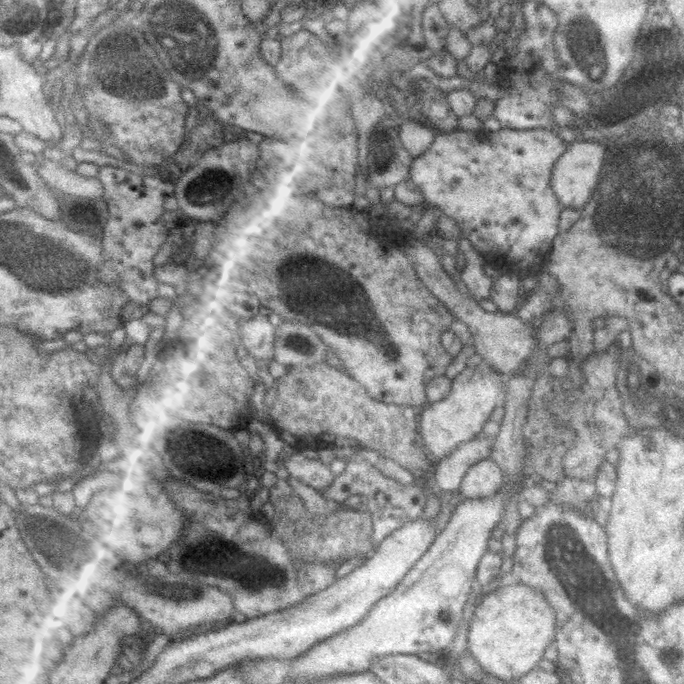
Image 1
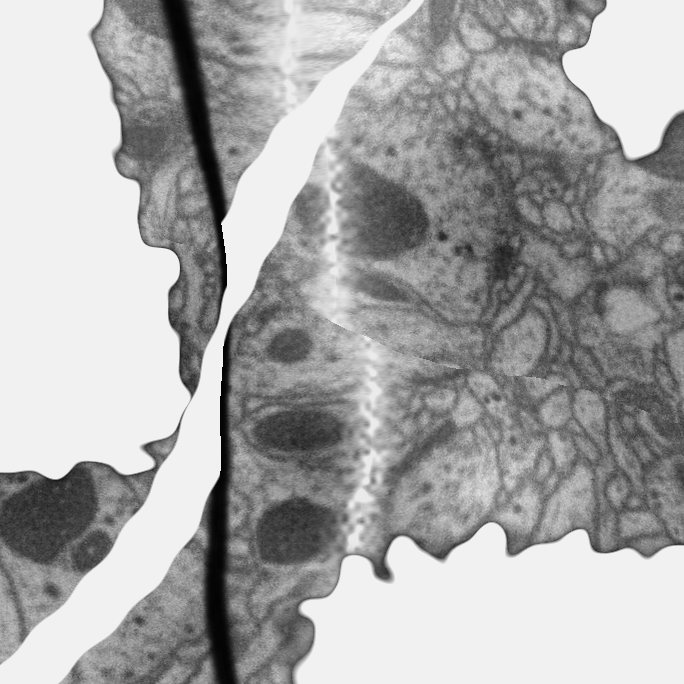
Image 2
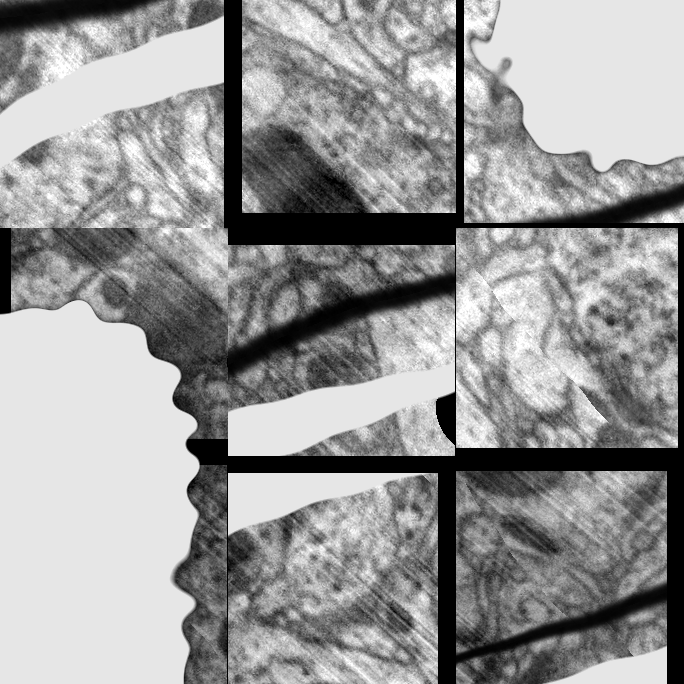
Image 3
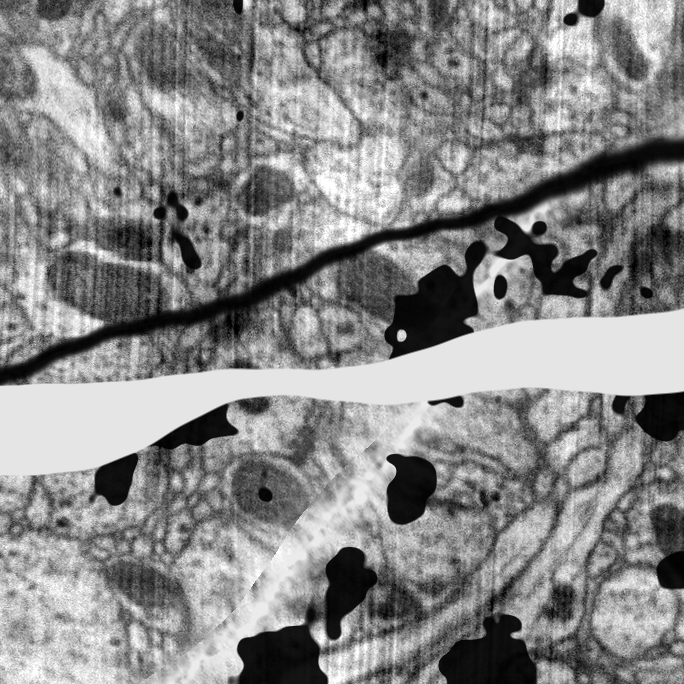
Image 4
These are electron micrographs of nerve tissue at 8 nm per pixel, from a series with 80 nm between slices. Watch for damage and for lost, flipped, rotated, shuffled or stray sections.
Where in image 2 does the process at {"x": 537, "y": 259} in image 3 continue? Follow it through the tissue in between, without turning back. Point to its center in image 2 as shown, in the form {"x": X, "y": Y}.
{"x": 631, "y": 523}

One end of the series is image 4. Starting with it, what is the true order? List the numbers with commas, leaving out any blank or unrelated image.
4, 1, 2, 3

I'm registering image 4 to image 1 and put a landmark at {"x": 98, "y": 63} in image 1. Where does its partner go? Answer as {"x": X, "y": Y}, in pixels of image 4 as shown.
{"x": 136, "y": 51}

